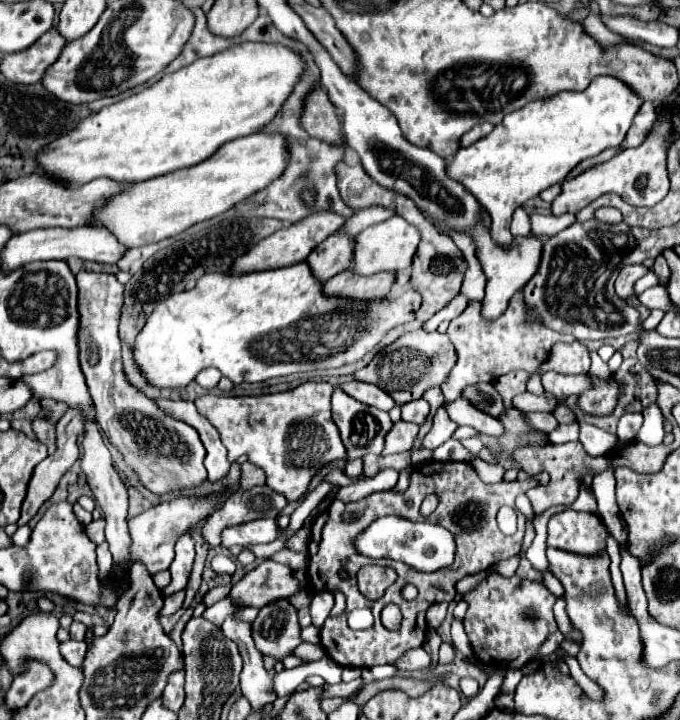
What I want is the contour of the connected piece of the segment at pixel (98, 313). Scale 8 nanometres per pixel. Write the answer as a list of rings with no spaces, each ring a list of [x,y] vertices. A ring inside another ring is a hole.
[[[77,273],[77,287],[79,287],[79,363],[83,367],[85,383],[89,387],[93,405],[95,405],[95,419],[109,437],[111,445],[115,445],[127,465],[131,465],[141,483],[153,493],[167,493],[171,489],[189,489],[207,479],[207,471],[203,465],[205,447],[193,427],[183,421],[167,417],[151,399],[147,399],[139,389],[135,389],[123,371],[121,359],[121,341],[117,335],[121,307],[123,307],[123,285],[117,281],[113,273]]]

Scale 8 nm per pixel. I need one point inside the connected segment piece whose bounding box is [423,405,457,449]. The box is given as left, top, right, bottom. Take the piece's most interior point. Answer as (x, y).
(443, 427)

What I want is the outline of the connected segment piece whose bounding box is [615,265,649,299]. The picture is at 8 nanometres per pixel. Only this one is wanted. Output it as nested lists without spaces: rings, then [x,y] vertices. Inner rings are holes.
[[[627,265],[619,271],[619,277],[615,281],[615,291],[621,299],[629,299],[633,295],[633,285],[639,277],[643,277],[649,269],[645,265]]]

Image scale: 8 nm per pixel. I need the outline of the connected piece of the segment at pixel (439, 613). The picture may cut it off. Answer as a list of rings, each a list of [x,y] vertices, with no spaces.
[[[434,603],[429,607],[426,613],[426,621],[428,626],[437,629],[444,620],[444,614],[447,611],[449,603]]]

